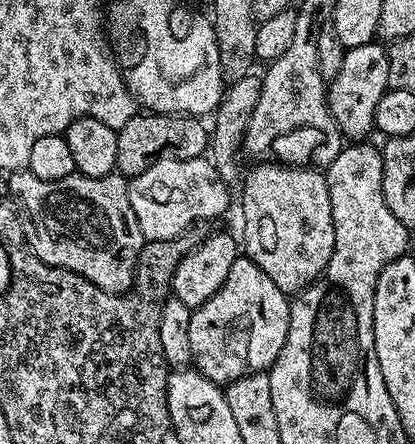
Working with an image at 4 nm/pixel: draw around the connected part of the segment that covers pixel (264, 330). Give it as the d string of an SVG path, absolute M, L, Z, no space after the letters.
M244 254L238 255L237 261L231 266L231 274L227 274L227 282L223 282L223 286L219 286L219 290L215 295L207 298L207 302L203 302L203 306L194 308L191 314L191 354L193 355L193 364L196 371L202 372L212 384L224 386L244 376L250 376L256 372L264 372L272 368L275 358L279 358L279 350L283 350L283 342L287 342L290 303L290 297L283 290L279 290L279 286L275 286L275 282L271 282L271 278L267 278L267 274L263 274L263 270L259 270L259 266L255 266L255 262L251 262L248 256Z

